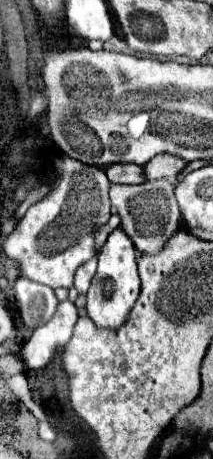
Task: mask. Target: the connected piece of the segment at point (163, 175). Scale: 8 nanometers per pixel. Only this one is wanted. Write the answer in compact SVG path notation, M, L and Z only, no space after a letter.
M156 155L148 165L144 165L146 181L152 179L174 179L180 173L180 167L186 167L186 161L174 155Z

